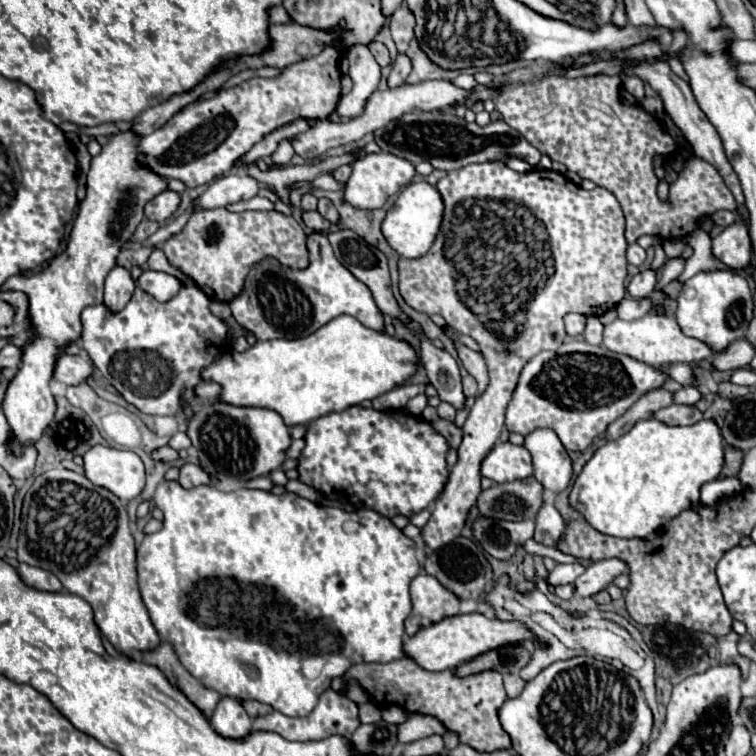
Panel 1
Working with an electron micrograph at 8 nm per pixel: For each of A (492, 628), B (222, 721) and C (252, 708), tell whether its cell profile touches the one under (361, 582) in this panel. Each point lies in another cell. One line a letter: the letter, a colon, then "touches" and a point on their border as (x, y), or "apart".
A: touches (402, 646)
B: touches (232, 697)
C: touches (260, 701)

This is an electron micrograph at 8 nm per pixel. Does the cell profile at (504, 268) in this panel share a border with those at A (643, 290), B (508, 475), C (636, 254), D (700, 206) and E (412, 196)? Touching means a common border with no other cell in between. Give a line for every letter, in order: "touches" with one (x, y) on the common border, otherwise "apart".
A: touches (626, 284)
B: touches (484, 458)
C: touches (625, 256)
D: touches (621, 210)
E: touches (438, 230)

